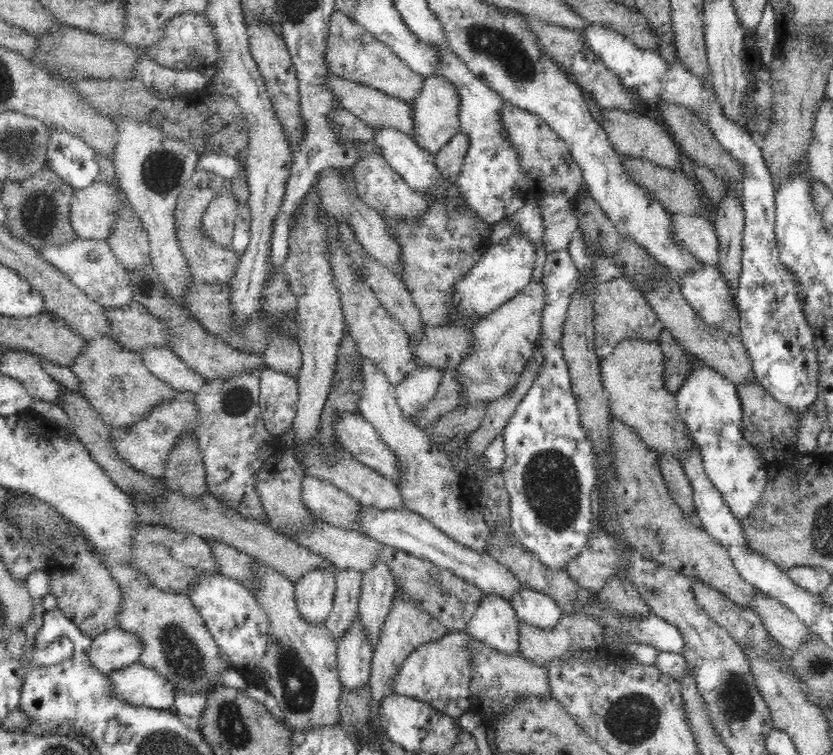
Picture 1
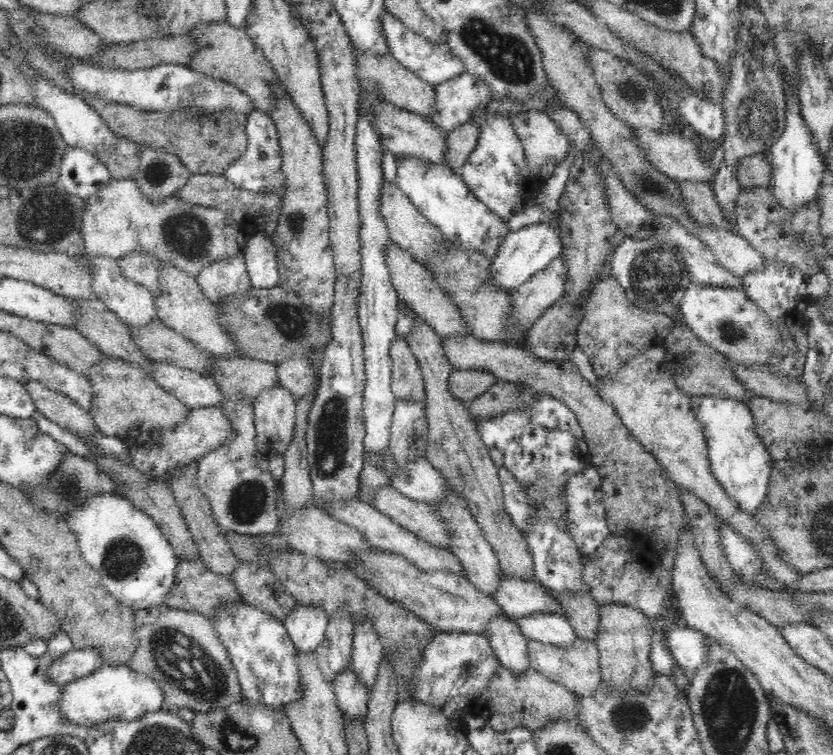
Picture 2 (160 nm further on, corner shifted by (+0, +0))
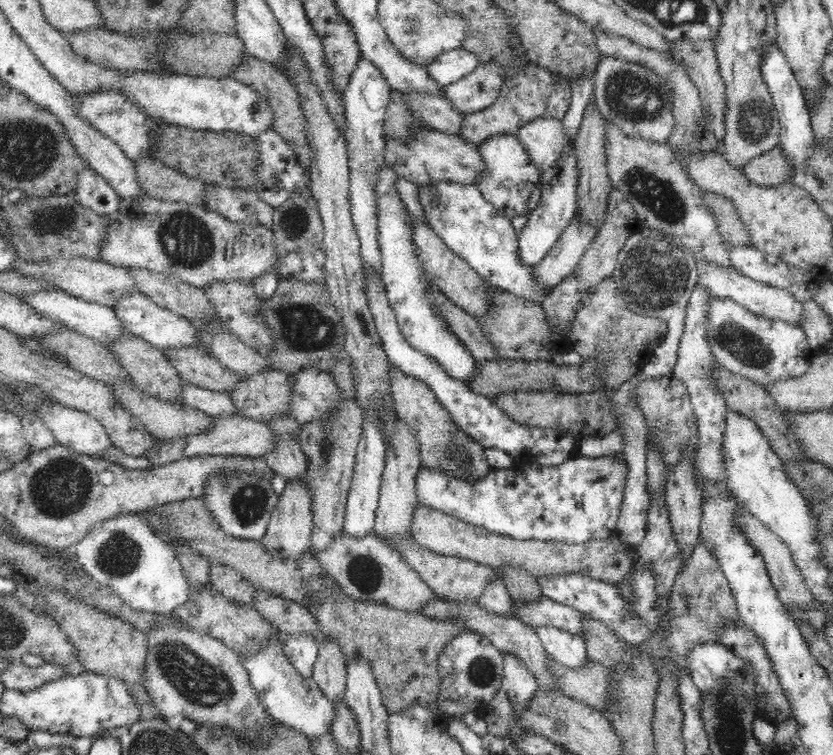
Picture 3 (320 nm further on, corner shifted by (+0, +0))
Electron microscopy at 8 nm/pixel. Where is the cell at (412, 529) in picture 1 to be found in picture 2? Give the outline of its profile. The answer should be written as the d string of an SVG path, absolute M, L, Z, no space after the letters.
M502 574L500 586L493 598L507 616L514 620L536 614L536 612L557 612L564 615L560 601L552 597L536 580L520 580Z

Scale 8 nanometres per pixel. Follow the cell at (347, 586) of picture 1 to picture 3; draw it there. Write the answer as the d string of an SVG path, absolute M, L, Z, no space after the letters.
M326 636L326 642L319 646L313 681L331 701L342 700L347 686L346 655L333 638Z

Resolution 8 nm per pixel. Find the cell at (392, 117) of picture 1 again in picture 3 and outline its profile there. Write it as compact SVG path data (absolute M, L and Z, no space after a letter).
M429 129L412 138L410 144L404 144L386 136L385 162L396 171L401 179L417 185L436 184L436 182L453 182L468 186L478 184L486 163L480 155L478 146L462 139L459 135Z

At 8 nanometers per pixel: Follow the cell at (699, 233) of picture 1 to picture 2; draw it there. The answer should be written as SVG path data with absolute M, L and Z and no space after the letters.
M700 225L698 238L714 253L718 263L738 279L748 272L764 270L768 261L742 235L715 226Z

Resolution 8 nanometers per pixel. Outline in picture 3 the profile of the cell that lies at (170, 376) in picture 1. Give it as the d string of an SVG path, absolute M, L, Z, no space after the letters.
M182 382L180 400L183 404L191 406L213 419L238 414L230 393L206 390L187 382Z

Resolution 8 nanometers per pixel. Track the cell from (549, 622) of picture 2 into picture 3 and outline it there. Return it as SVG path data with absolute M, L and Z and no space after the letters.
M538 626L535 631L540 637L547 654L568 668L584 668L589 660L584 637L570 634L555 626Z

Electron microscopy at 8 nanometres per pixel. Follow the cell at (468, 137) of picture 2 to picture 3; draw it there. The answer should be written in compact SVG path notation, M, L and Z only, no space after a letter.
M532 62L515 72L512 80L501 87L501 92L492 106L464 115L459 136L477 146L490 136L514 134L536 118L555 118L562 121L571 101L571 84L558 73Z

